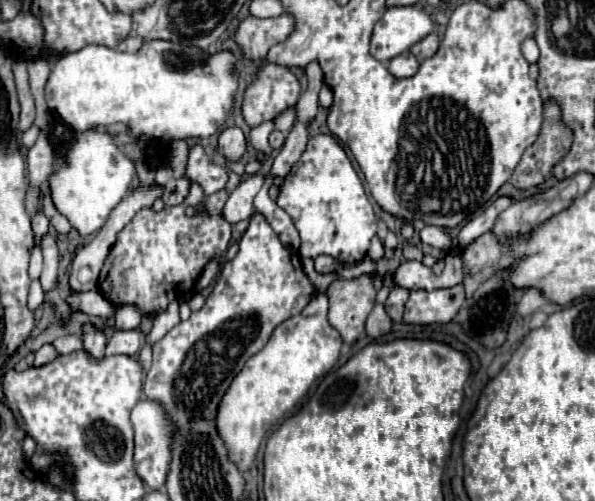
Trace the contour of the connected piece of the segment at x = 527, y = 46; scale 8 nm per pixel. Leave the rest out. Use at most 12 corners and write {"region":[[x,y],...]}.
{"region":[[532,38],[520,46],[524,58],[532,64],[538,60],[538,46]]}

